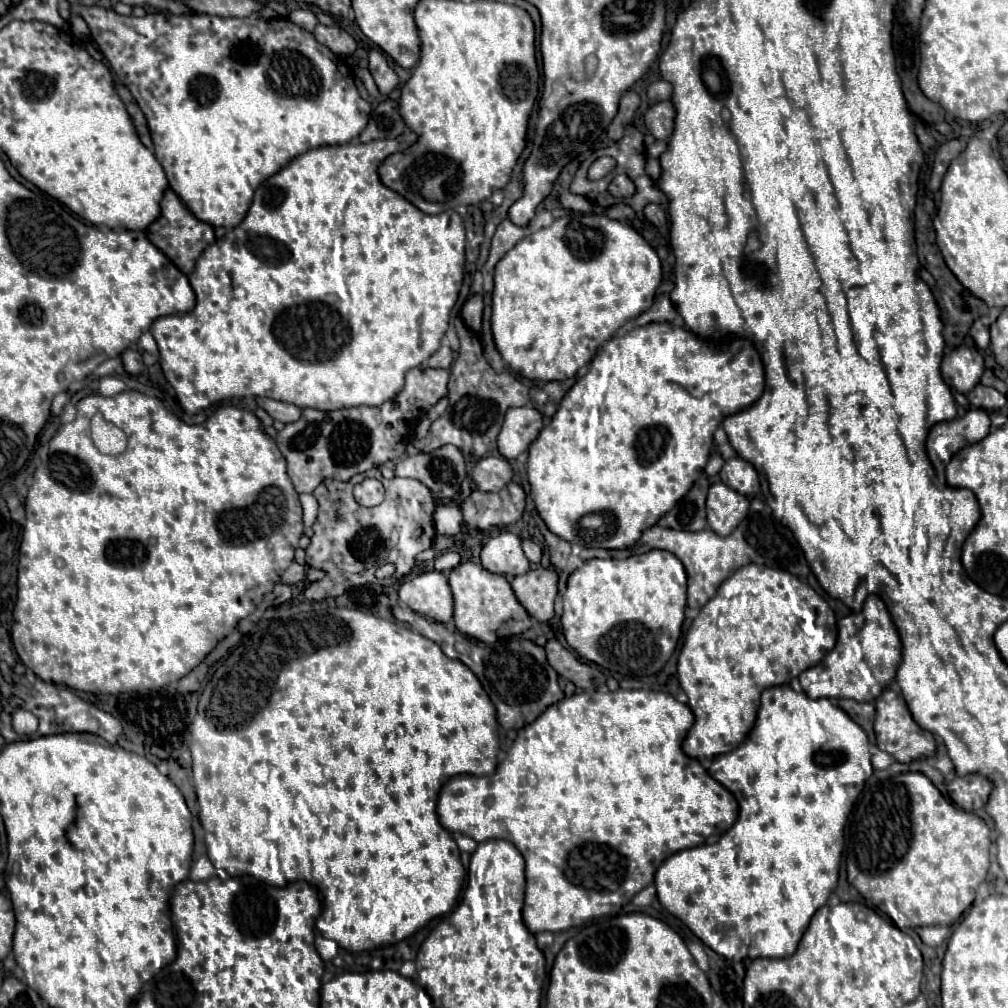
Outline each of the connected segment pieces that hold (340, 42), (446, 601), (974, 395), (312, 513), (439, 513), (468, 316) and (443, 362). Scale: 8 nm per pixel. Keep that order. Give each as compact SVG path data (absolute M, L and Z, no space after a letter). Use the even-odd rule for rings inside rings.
M317 25L313 31L315 39L325 45L329 51L333 51L335 55L351 55L357 49L355 39L343 31L341 27L325 27L325 25Z
M429 571L405 581L399 591L399 601L425 619L447 623L453 619L453 595L447 577L439 571Z
M979 383L973 391L969 391L967 401L971 403L971 407L985 409L985 411L997 411L1005 405L1005 395L1001 395L993 387L985 387L985 385Z
M303 493L299 497L301 497L301 505L303 505L303 523L309 529L317 519L317 501L313 495L307 495L307 493Z
M439 507L435 511L435 531L439 535L459 535L461 533L461 523L463 523L463 517L461 517L461 511L459 509L453 509L453 507Z
M473 294L471 299L463 305L461 317L471 331L479 331L482 328L483 311L484 302L481 301L481 294Z
M443 345L435 355L431 355L431 359L427 361L427 367L431 369L449 369L453 361L453 353L447 345Z

